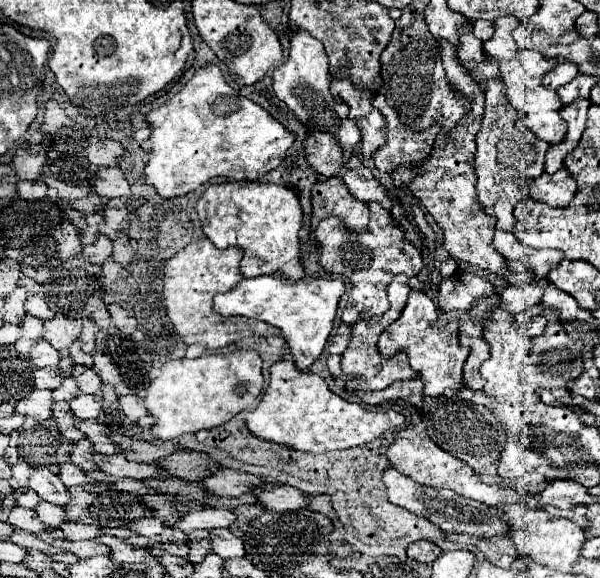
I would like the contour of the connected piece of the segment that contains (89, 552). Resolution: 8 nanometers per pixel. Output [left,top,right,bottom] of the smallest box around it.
[55,539,109,559]

